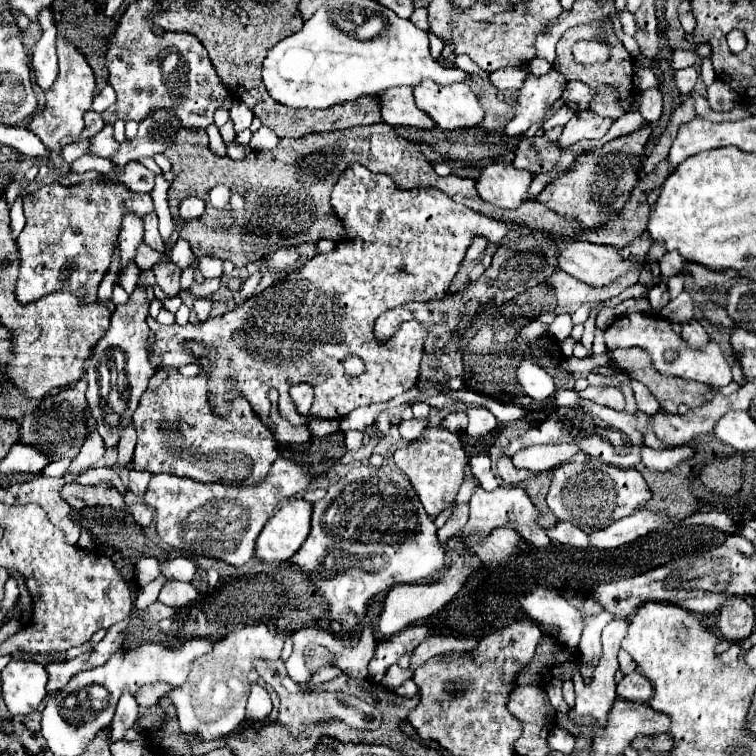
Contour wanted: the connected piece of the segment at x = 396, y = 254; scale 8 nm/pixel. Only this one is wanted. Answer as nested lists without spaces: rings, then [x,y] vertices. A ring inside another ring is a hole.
[[[350,163],[350,167],[340,173],[330,195],[330,205],[340,223],[344,223],[344,239],[336,243],[334,251],[312,257],[302,267],[290,271],[286,277],[264,289],[260,295],[250,297],[240,307],[222,317],[208,319],[196,325],[188,323],[184,327],[176,323],[160,325],[152,317],[146,319],[148,327],[156,333],[156,347],[154,355],[150,357],[150,363],[160,367],[164,353],[166,367],[198,363],[208,375],[208,391],[214,415],[226,417],[230,411],[230,403],[238,393],[250,403],[262,423],[268,429],[274,429],[274,423],[270,423],[268,419],[268,389],[276,387],[280,393],[280,415],[292,425],[308,425],[308,419],[300,417],[290,401],[288,389],[294,383],[310,383],[314,387],[314,403],[310,409],[310,417],[320,419],[342,419],[356,407],[384,403],[408,391],[418,381],[426,327],[420,321],[408,321],[406,325],[400,325],[398,333],[388,343],[378,343],[372,337],[374,321],[380,313],[400,307],[404,303],[442,299],[444,293],[448,293],[458,265],[464,259],[466,249],[472,245],[474,237],[484,237],[488,243],[500,243],[508,233],[508,227],[504,223],[484,217],[476,211],[468,211],[436,187],[402,189],[388,175],[372,173],[360,163]],[[350,355],[360,357],[364,361],[362,375],[348,377],[344,373],[342,365]],[[226,381],[234,381],[236,387],[226,387]]]

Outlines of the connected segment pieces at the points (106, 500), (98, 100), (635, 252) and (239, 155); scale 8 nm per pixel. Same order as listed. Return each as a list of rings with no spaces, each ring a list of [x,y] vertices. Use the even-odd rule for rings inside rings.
[[[68,483],[62,487],[62,497],[72,509],[92,507],[92,505],[106,505],[114,509],[124,509],[124,495],[120,495],[110,483],[100,485],[80,485],[80,483]]]
[[[106,85],[104,87],[104,91],[100,91],[96,97],[94,97],[94,101],[92,101],[92,111],[98,111],[98,113],[102,113],[102,111],[106,111],[112,103],[116,101],[116,95],[114,95],[114,91],[112,91],[112,87],[110,85]]]
[[[644,233],[642,237],[638,237],[638,239],[634,239],[630,245],[626,245],[624,249],[618,249],[624,257],[636,257],[638,261],[644,261],[644,253],[650,249],[650,245],[652,245],[652,241],[650,241],[650,237],[648,237],[648,233]]]
[[[232,141],[228,146],[226,146],[227,155],[234,160],[244,159],[248,153],[252,150],[250,146],[242,146],[234,143]]]

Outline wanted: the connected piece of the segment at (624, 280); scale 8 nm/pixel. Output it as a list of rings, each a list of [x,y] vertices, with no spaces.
[[[558,271],[546,283],[552,287],[552,291],[556,295],[557,312],[563,310],[572,314],[584,303],[600,305],[600,303],[606,303],[606,301],[618,297],[624,289],[638,283],[638,275],[640,275],[640,271],[632,271],[632,273],[624,273],[622,277],[618,277],[608,287],[590,287],[590,285],[570,277],[568,273]]]

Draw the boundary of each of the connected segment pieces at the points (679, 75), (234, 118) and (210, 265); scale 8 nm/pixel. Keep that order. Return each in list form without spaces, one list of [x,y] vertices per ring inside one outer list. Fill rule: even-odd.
[[[690,66],[674,72],[675,83],[678,89],[680,89],[680,93],[682,93],[682,95],[686,95],[688,91],[692,91],[692,89],[694,89],[696,77],[698,77],[698,71],[694,69],[694,66]]]
[[[234,101],[232,109],[230,109],[230,121],[234,123],[234,131],[242,131],[242,129],[248,129],[250,123],[252,123],[254,115],[252,111],[242,103],[242,101]]]
[[[214,257],[200,259],[200,273],[204,275],[204,279],[220,277],[222,275],[222,261],[220,259],[214,259]]]

